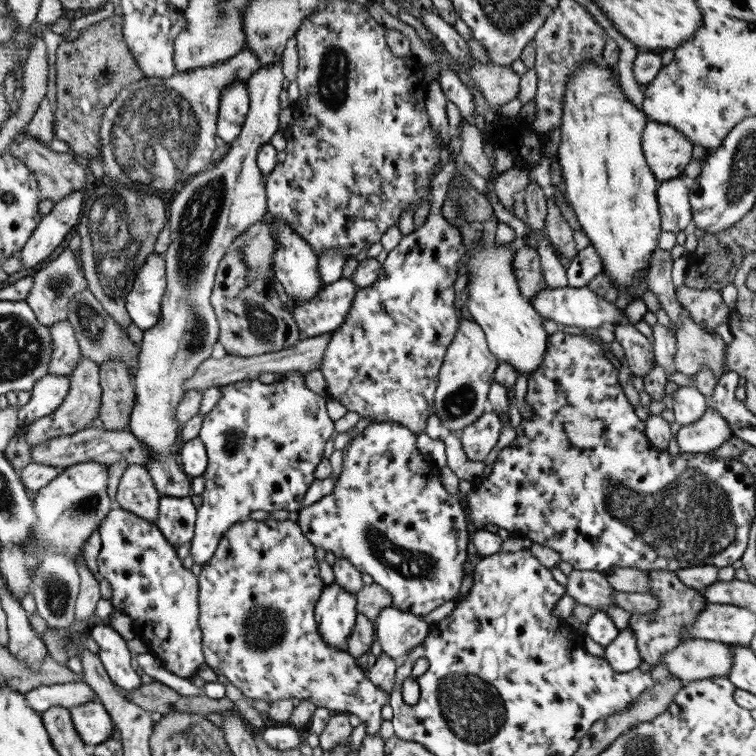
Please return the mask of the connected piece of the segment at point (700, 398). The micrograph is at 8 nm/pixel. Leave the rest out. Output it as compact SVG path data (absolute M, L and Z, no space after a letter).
M692 385L678 386L672 397L676 422L682 426L697 422L706 413L707 397Z

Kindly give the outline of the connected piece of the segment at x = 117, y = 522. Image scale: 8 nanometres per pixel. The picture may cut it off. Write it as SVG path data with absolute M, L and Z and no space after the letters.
M117 505L104 516L98 532L101 537L98 570L110 582L115 610L130 616L137 635L148 640L150 652L161 660L166 670L193 681L205 662L202 630L198 626L199 578L183 566L177 550L164 539L154 522Z

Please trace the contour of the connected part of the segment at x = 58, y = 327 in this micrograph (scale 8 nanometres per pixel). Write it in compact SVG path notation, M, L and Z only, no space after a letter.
M63 320L53 324L50 332L53 348L47 373L69 377L82 358L74 328L68 320Z

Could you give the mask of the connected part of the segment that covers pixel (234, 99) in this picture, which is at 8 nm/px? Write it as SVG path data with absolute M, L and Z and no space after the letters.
M236 80L226 90L222 90L218 104L217 135L229 146L240 134L250 110L246 80Z

